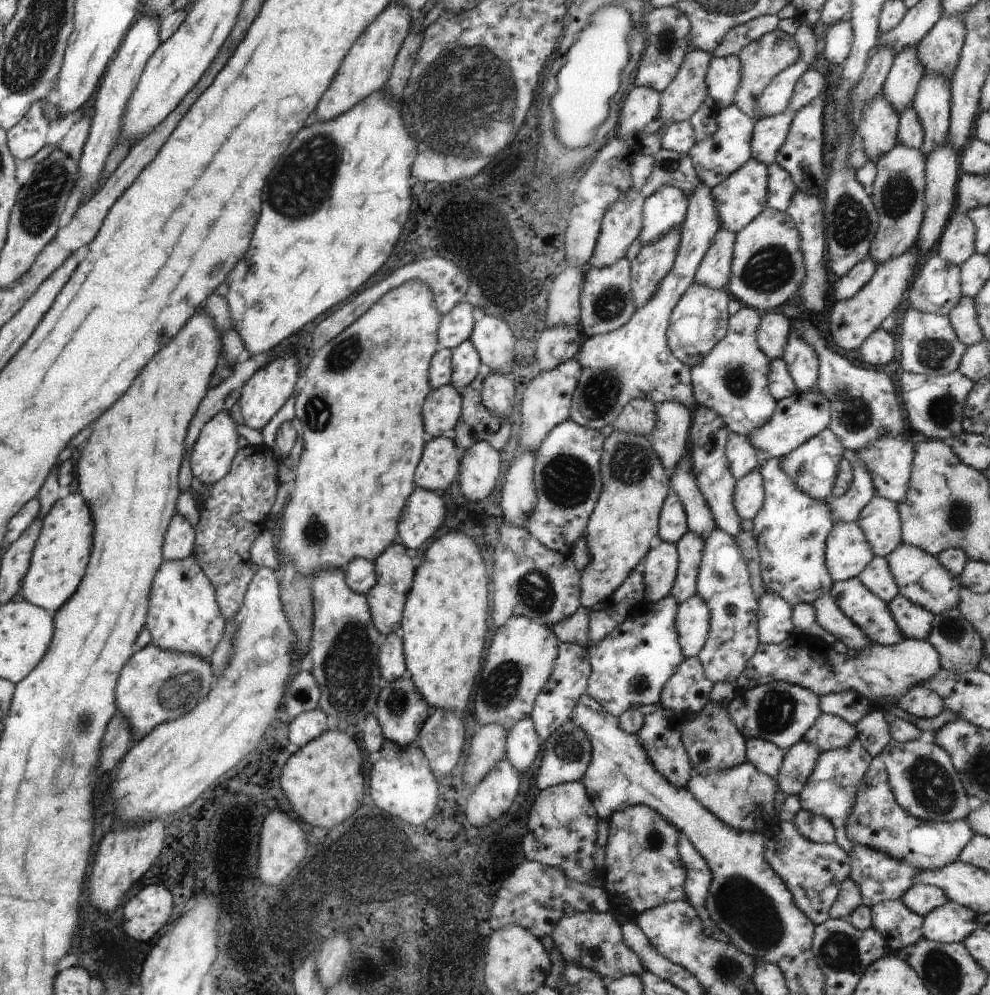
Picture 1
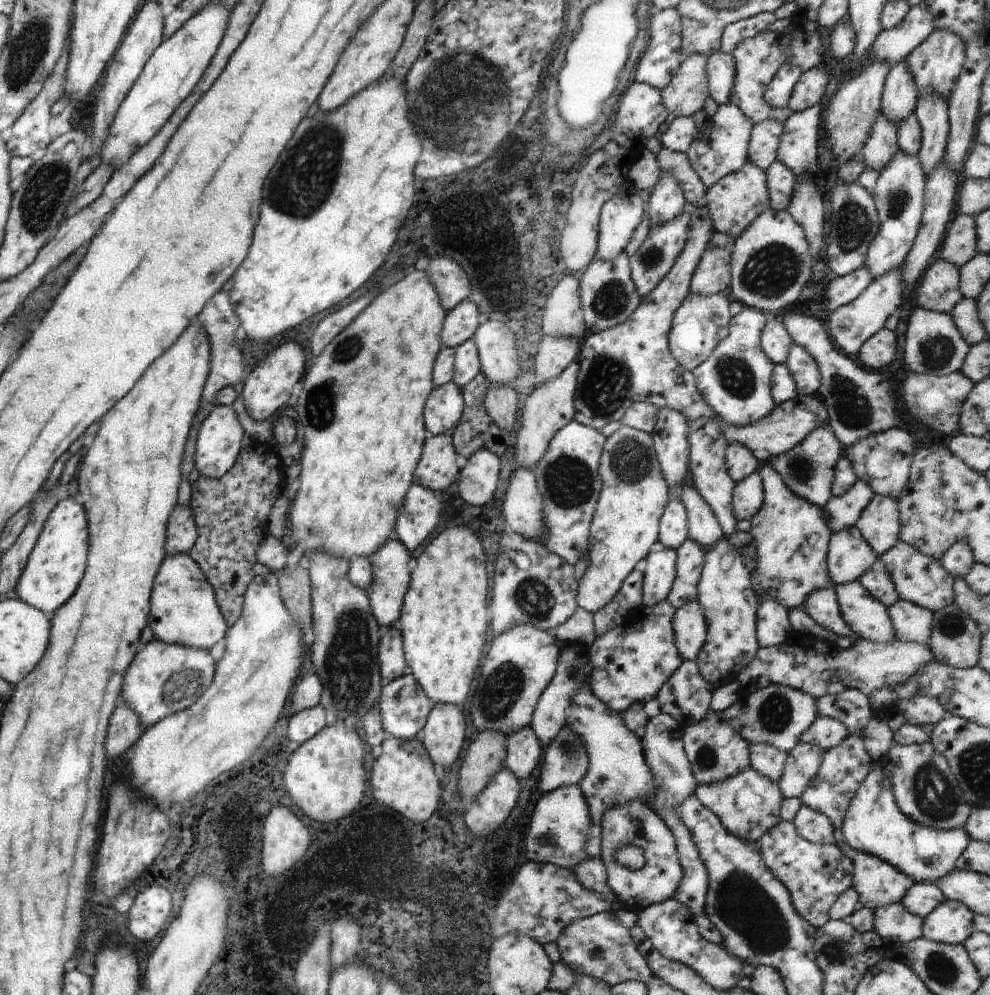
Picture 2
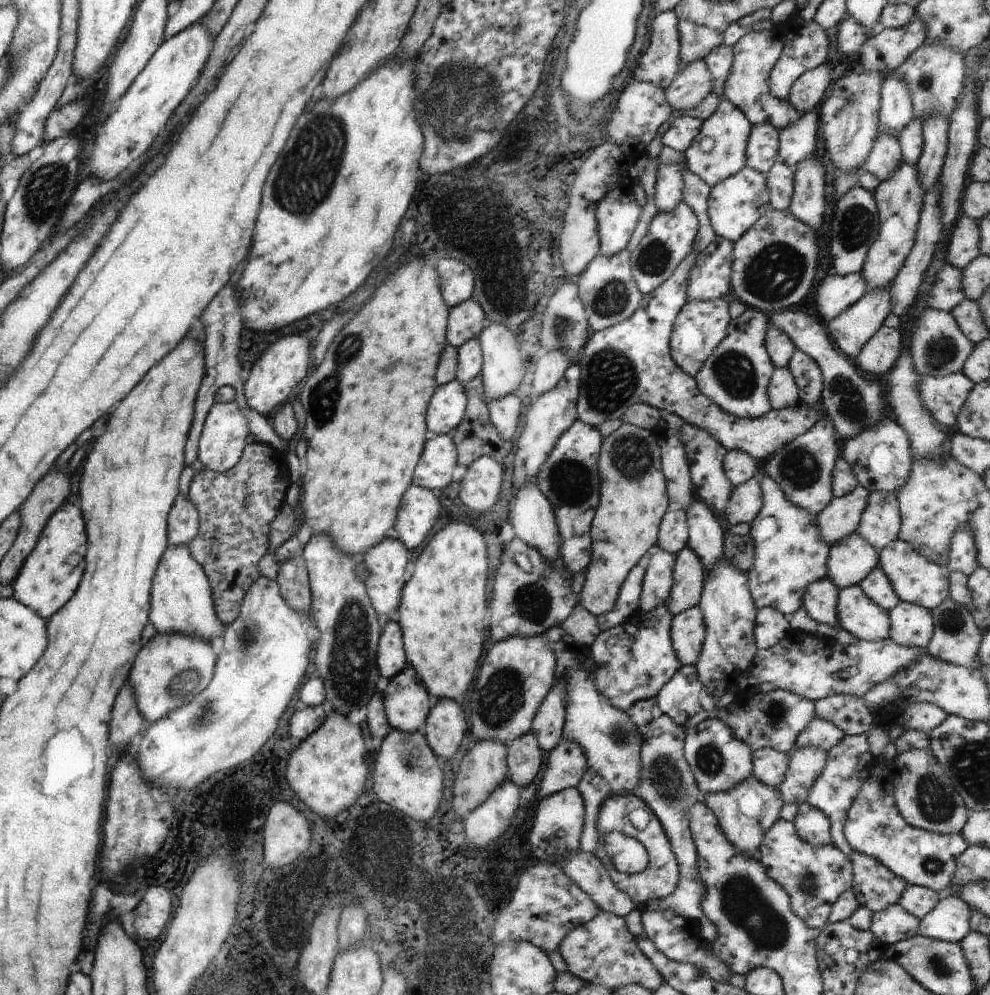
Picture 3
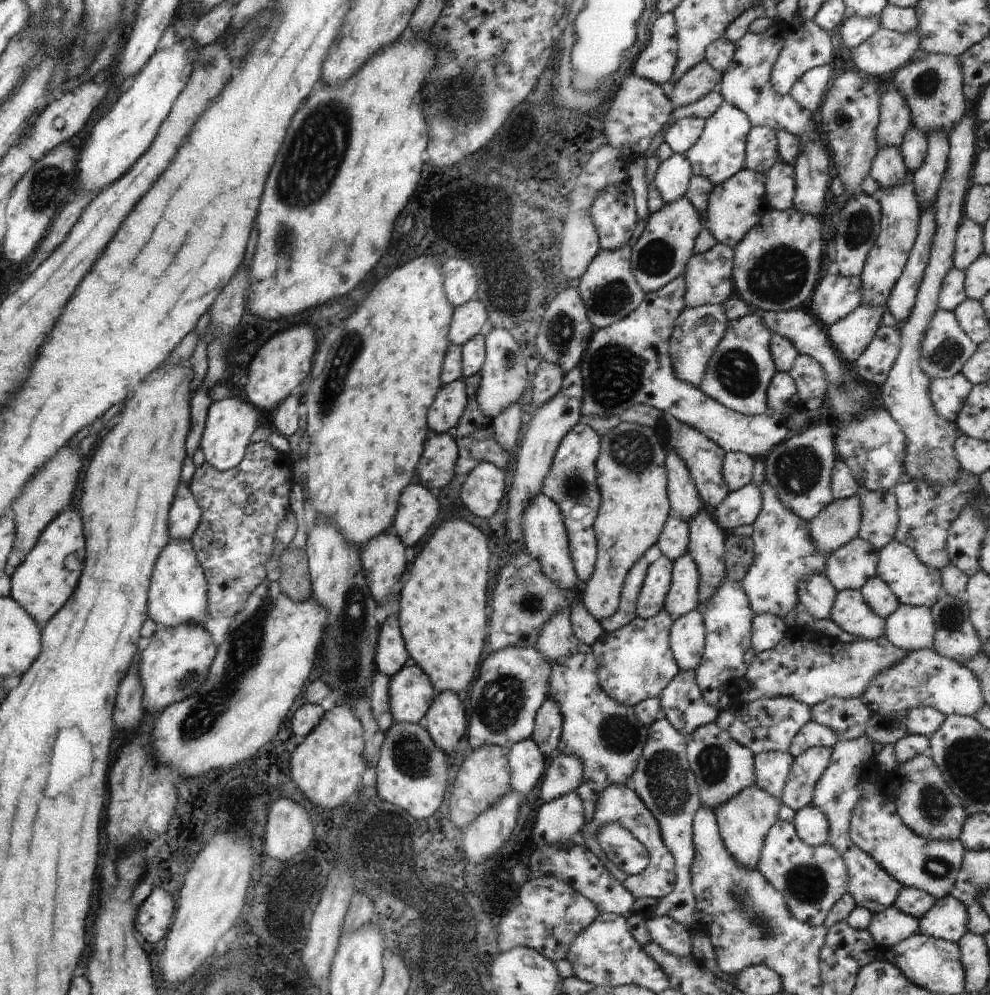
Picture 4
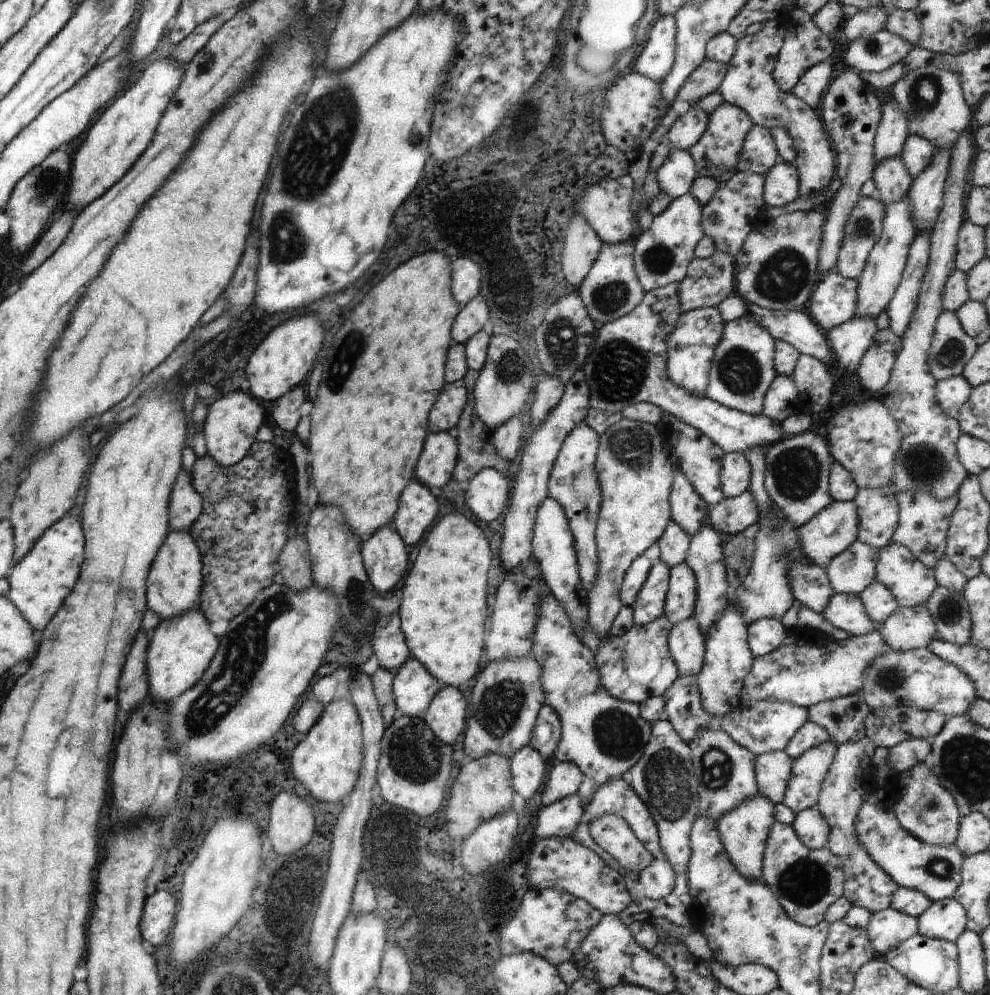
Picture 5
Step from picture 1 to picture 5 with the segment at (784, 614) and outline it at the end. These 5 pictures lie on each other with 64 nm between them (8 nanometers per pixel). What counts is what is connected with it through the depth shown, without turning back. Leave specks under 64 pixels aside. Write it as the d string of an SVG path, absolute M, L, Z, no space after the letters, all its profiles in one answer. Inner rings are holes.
M762 618L747 627L747 646L753 657L773 652L785 638L787 629L777 619Z

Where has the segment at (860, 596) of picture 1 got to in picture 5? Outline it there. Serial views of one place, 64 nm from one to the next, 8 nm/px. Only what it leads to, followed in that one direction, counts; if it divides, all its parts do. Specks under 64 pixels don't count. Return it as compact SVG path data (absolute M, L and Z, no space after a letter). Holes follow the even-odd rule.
M834 593L829 596L825 610L821 610L821 616L831 626L852 636L869 634L878 629L865 614L859 595Z

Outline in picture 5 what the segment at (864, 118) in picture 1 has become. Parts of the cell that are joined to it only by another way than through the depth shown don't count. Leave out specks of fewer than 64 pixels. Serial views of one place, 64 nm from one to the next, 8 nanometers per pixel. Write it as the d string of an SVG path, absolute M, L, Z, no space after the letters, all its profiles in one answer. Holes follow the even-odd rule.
M900 156L885 158L874 164L870 179L879 193L879 202L883 206L903 200L912 183L911 177L905 172Z

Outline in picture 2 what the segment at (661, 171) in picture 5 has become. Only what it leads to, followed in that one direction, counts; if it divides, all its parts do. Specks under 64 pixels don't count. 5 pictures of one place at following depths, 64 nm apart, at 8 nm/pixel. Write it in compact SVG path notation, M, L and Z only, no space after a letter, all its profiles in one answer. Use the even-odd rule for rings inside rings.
M659 172L656 183L644 205L649 229L665 224L683 213L686 205L681 188L671 174Z

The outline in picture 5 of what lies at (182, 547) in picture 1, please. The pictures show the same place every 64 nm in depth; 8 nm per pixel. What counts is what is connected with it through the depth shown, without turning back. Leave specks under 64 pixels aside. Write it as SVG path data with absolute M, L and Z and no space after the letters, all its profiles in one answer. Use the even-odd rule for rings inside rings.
M185 470L179 472L169 494L169 528L188 531L201 514L201 505L201 496L193 490L191 476Z

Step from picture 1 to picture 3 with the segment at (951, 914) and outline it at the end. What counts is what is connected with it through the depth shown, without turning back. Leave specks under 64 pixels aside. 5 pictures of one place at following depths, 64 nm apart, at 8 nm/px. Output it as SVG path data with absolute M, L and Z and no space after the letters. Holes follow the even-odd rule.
M941 897L933 910L919 919L918 934L933 940L958 943L970 931L969 910L960 898Z

